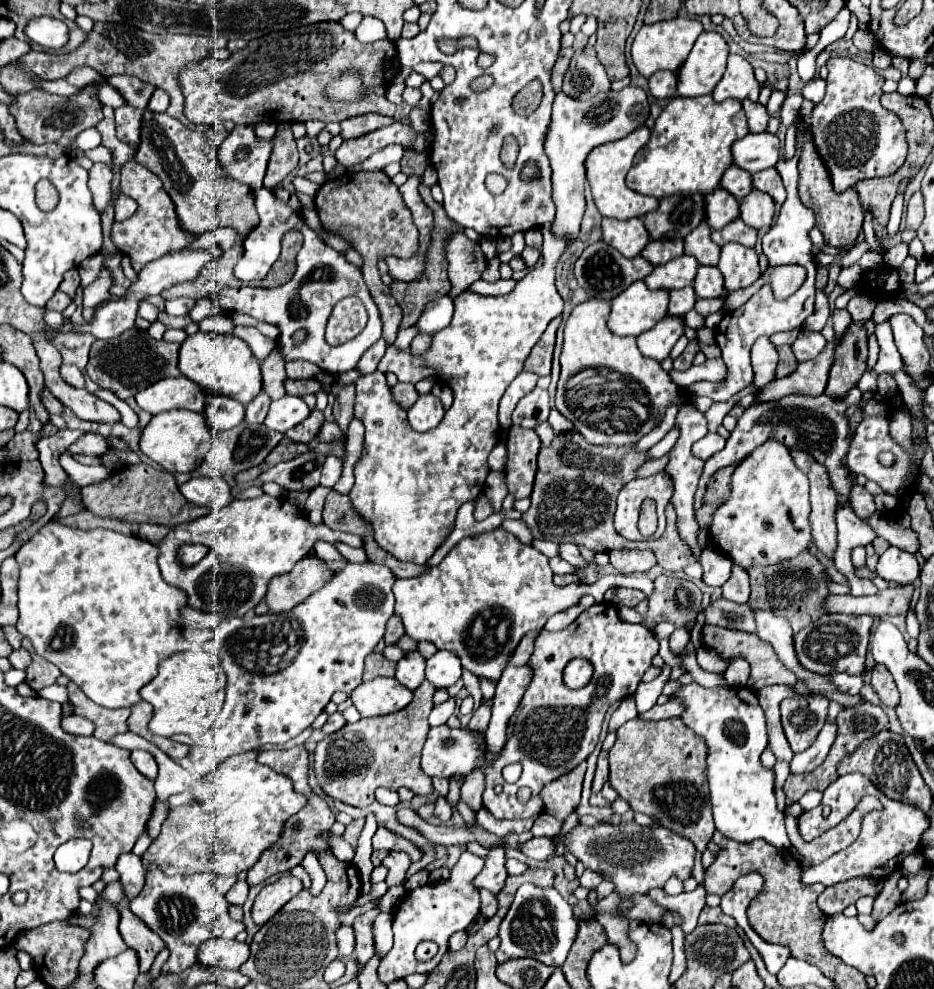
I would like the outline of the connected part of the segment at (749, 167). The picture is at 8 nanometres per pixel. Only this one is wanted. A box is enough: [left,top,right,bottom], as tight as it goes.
[731,132,781,174]

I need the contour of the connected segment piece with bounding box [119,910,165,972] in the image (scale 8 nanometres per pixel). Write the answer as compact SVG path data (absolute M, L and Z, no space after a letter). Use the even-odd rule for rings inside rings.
M121 910L119 914L119 932L125 944L137 952L141 972L149 972L155 956L159 954L159 950L165 948L165 942L153 930L149 930L131 910Z

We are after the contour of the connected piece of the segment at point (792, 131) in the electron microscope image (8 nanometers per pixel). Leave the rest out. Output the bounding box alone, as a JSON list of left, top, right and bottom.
[784,121,797,159]

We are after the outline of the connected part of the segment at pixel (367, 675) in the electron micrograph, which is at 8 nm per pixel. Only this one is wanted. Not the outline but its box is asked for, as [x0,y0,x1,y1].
[363,652,395,680]

